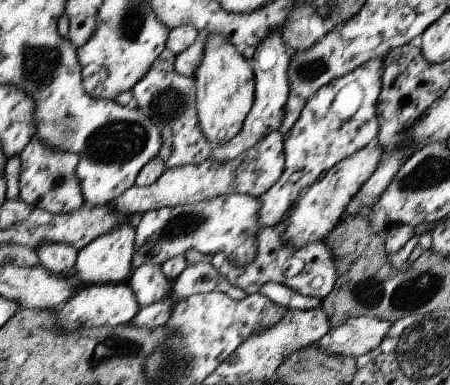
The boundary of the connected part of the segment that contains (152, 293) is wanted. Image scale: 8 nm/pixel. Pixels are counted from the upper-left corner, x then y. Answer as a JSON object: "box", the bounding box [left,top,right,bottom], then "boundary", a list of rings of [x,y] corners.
{"box":[127,264,172,308],"boundary":[[[158,264],[138,266],[127,283],[133,289],[140,308],[163,300],[170,295],[172,287],[171,281],[164,275],[162,265]]]}

